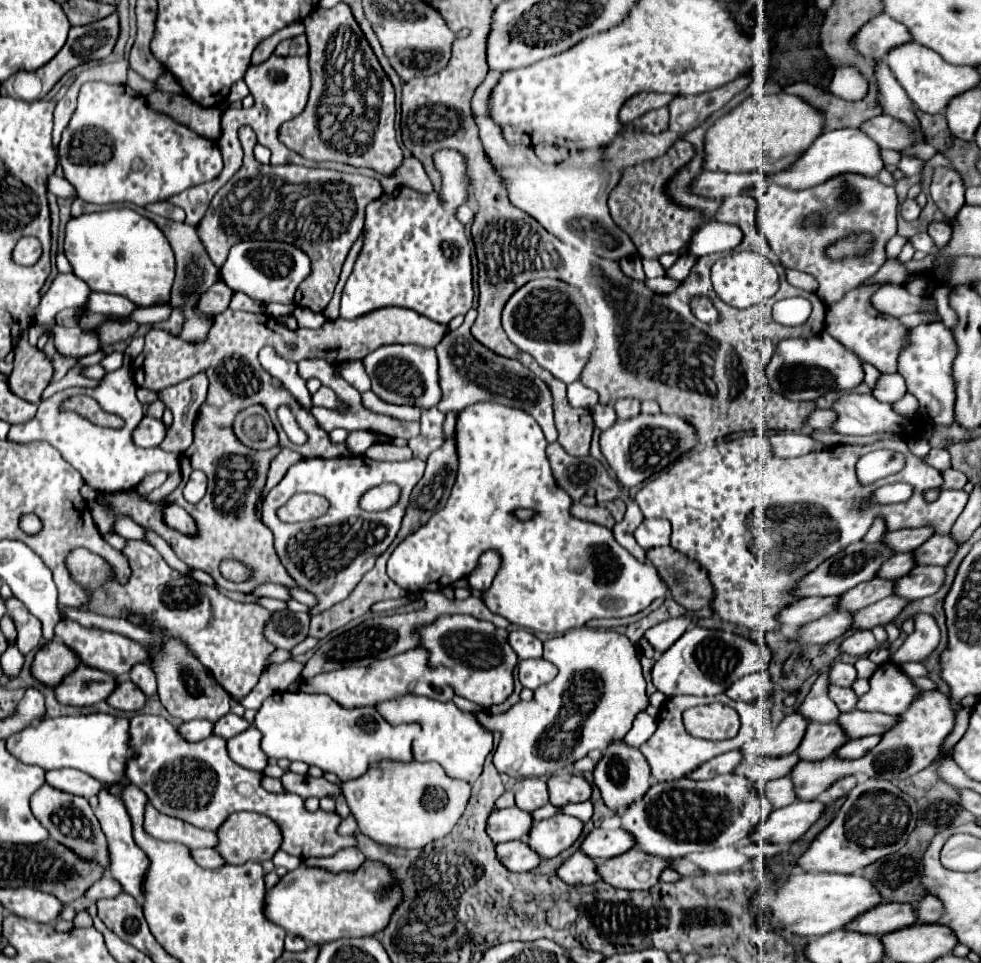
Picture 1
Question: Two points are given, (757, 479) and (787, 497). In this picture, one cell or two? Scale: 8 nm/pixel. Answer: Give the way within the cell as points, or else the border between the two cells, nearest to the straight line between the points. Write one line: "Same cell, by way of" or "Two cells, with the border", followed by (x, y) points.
Same cell, by way of (771, 487)

